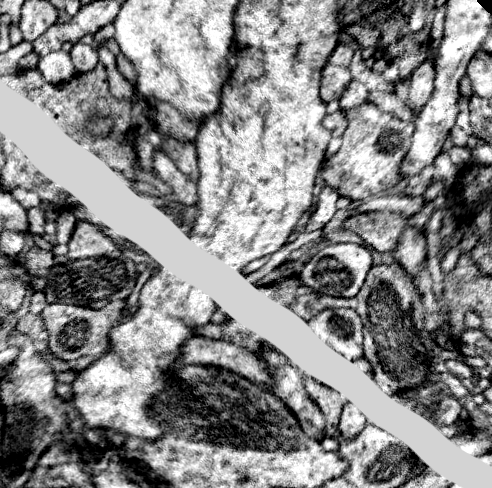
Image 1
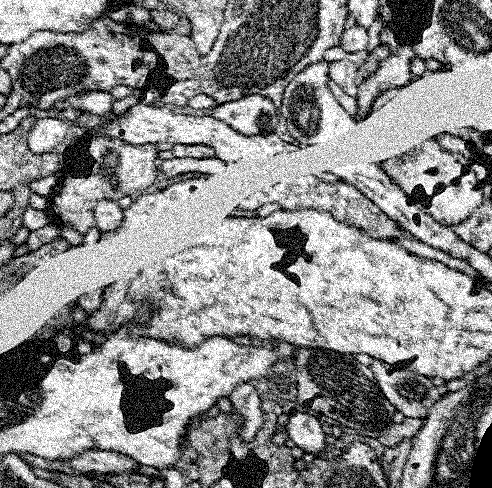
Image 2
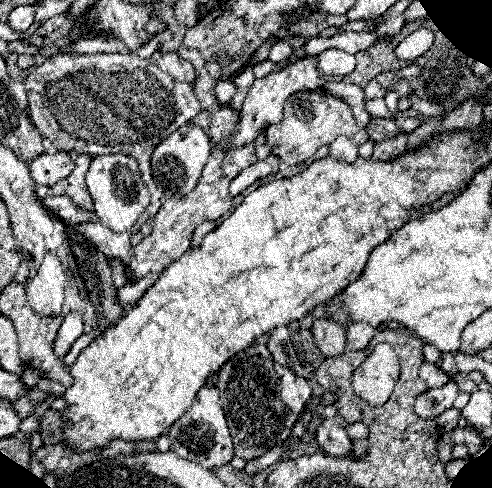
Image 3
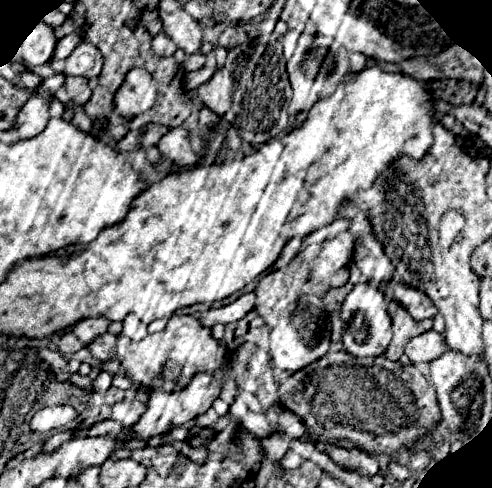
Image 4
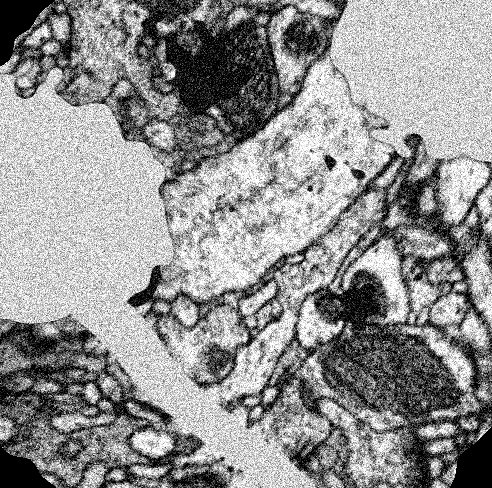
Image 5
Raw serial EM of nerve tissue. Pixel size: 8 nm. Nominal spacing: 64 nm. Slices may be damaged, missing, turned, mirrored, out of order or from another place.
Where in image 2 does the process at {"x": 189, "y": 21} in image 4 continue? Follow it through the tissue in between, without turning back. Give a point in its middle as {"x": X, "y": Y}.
{"x": 305, "y": 429}

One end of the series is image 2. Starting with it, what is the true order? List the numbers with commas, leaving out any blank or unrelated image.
2, 5, 3, 4, 1

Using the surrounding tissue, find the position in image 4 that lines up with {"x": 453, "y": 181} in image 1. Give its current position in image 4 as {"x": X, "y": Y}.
{"x": 225, "y": 432}

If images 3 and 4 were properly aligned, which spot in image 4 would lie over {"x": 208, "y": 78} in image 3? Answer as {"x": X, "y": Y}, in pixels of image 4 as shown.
{"x": 261, "y": 414}

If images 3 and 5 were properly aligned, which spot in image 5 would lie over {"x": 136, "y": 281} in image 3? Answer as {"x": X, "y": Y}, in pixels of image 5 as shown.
{"x": 361, "y": 202}

